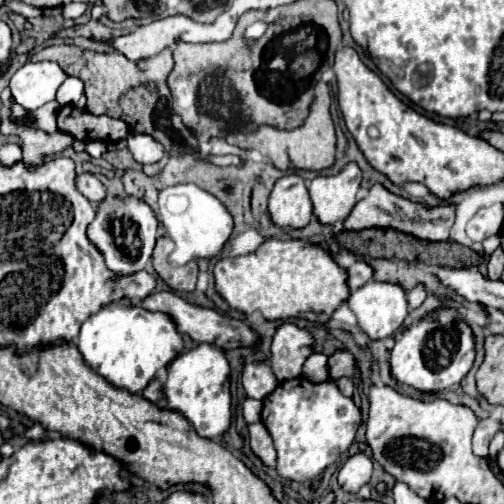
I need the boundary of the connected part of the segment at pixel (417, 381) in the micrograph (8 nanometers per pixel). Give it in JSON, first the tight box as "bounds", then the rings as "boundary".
{"bounds":[390,308,474,392],"boundary":[[[442,308],[418,324],[406,328],[390,350],[390,372],[406,386],[420,392],[440,392],[462,382],[474,362],[474,336],[466,322],[458,318],[454,308]]]}

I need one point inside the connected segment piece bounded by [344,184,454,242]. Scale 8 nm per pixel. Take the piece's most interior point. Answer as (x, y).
(380, 209)

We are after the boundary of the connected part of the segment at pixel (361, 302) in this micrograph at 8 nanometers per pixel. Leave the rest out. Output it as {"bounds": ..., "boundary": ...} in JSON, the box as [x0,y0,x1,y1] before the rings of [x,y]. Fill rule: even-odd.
{"bounds":[348,280,408,340],"boundary":[[[374,280],[354,290],[348,298],[348,306],[370,340],[382,340],[394,334],[408,314],[406,292],[396,284]]]}

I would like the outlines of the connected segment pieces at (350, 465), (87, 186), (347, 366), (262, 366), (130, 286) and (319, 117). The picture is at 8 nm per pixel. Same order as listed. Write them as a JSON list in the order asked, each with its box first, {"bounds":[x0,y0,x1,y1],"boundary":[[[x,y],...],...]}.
[{"bounds":[338,452,372,494],"boundary":[[[358,452],[352,458],[348,458],[348,462],[340,468],[338,472],[338,484],[344,492],[350,494],[358,494],[358,490],[370,482],[372,476],[372,460]]]},{"bounds":[76,172,106,202],"boundary":[[[82,172],[82,174],[76,174],[76,188],[90,200],[90,202],[100,202],[104,196],[106,196],[106,190],[102,186],[102,182],[88,174],[88,172]]]},{"bounds":[330,350,354,378],"boundary":[[[344,350],[330,356],[330,378],[340,378],[340,376],[352,378],[352,374],[354,374],[354,356],[350,352]]]},{"bounds":[240,362,276,400],"boundary":[[[250,362],[242,368],[242,378],[240,378],[246,396],[254,400],[264,400],[276,386],[276,376],[272,374],[272,368],[266,362]]]},{"bounds":[116,272,156,302],"boundary":[[[140,272],[140,274],[132,274],[128,278],[124,278],[124,282],[120,282],[120,294],[116,294],[116,298],[134,298],[134,302],[142,302],[144,298],[152,296],[156,292],[156,278],[150,272]]]},{"bounds":[226,82,336,170],"boundary":[[[316,82],[314,86],[314,100],[310,104],[310,114],[300,128],[294,130],[278,130],[272,126],[258,126],[258,130],[250,134],[226,134],[230,144],[240,148],[256,148],[260,150],[278,170],[324,170],[334,164],[334,150],[336,150],[336,134],[334,124],[330,118],[330,92],[324,82]]]}]

